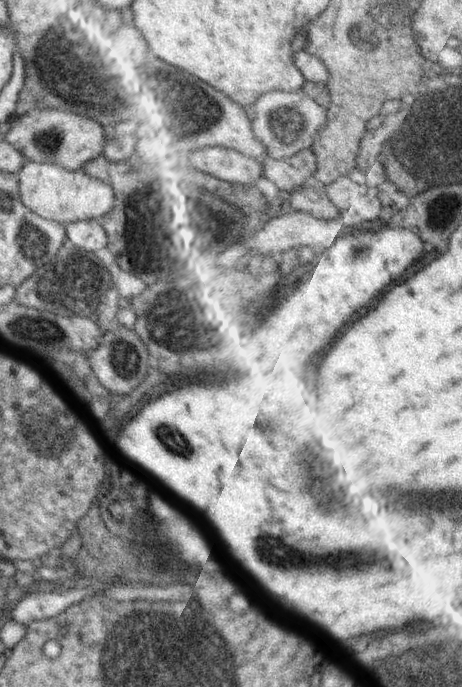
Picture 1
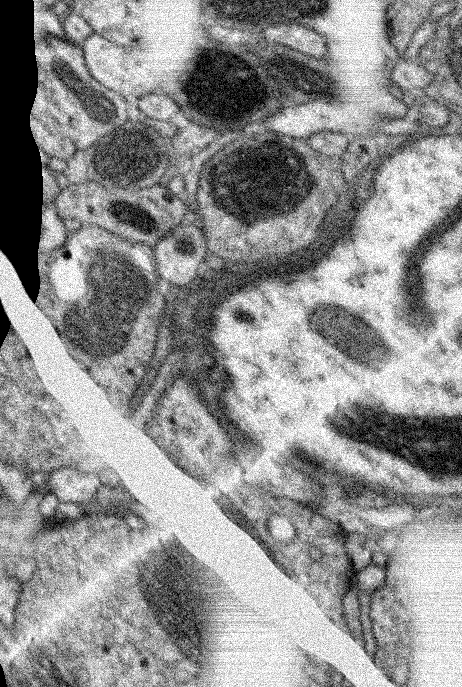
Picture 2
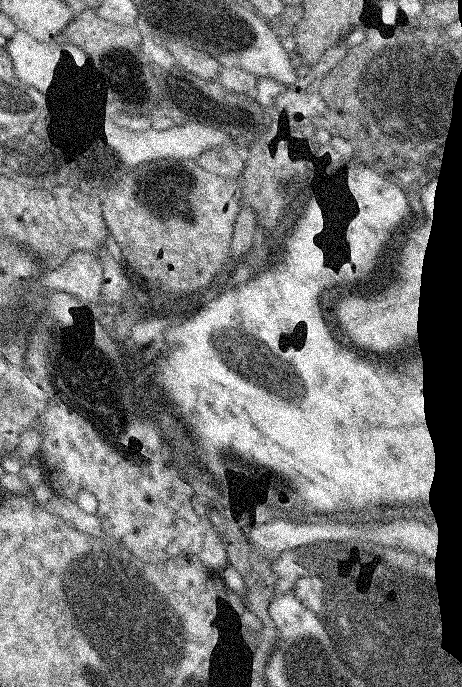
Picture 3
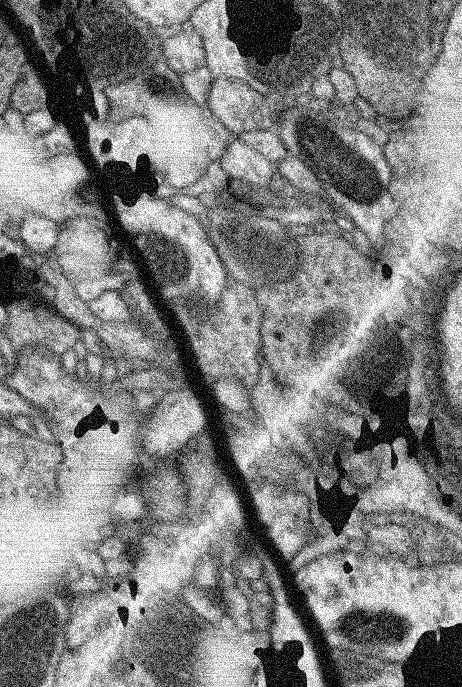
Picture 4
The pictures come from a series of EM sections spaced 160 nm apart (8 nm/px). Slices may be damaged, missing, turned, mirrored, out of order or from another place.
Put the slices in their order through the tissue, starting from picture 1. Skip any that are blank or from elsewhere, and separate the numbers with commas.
1, 2, 3, 4

